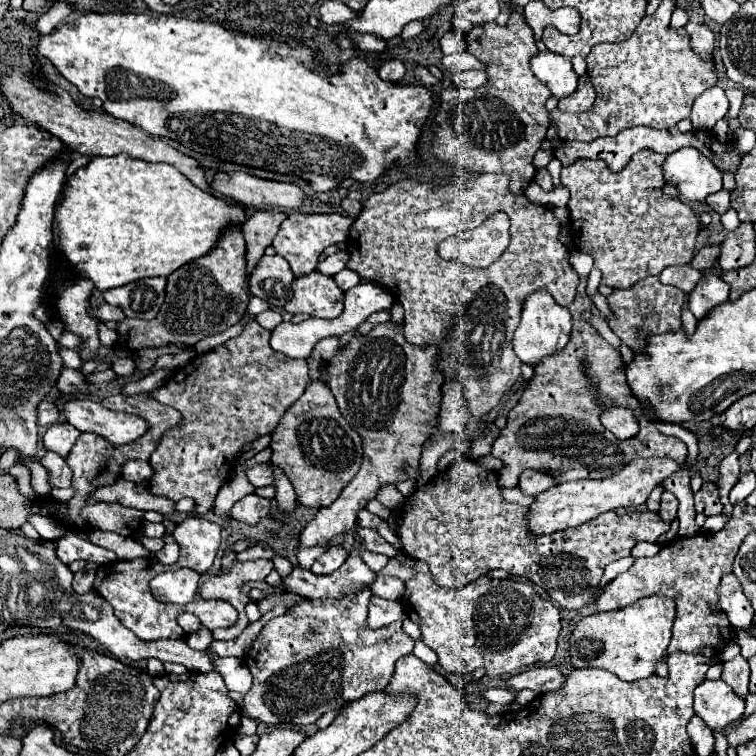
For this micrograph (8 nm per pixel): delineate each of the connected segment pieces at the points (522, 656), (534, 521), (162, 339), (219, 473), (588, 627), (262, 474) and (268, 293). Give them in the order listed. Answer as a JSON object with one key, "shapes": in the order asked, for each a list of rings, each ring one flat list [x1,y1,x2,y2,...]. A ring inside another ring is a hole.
{"shapes":[[[417,561,413,569,415,575,405,583,405,595,401,603,405,605,409,619,419,623,423,633,423,643,437,653,439,665,445,671,456,675,467,675,485,665,485,671,491,677,509,675,517,671,517,667,527,667,539,661,547,663,555,657,557,637,561,633,561,613,559,607,553,605,543,595,539,595,533,585,525,581,503,581,503,579,481,577,475,583,459,591,453,591,453,589,441,589,433,583,427,563]],[[667,457,633,459,617,475,611,475,611,477,605,477,605,479,583,479,583,481,559,483,555,487,547,489,545,493,537,495,537,501,531,505,531,513,527,515,529,529,535,535,549,535,549,533,555,533,555,531,563,531,563,529,569,529,569,527,583,525,583,523,595,519,601,513,607,513,611,509,619,509,619,507,627,509,627,507,645,505,651,491,655,487,663,485,663,481,669,475,677,473,683,467,687,469,689,463,679,465,677,461,667,459]],[[239,227,227,229,211,253,207,253,203,259,183,265,179,271,167,277,165,303,153,321,125,319,117,325,119,345,133,353,141,347,163,347,169,343,195,345,197,341,235,325,243,317,251,297,247,289,245,265,243,233]],[[251,319,241,335,225,341,213,351,195,355,193,361,189,361,191,365,177,369,173,373,173,379,169,379,163,387,151,393,153,399,181,413,181,423,163,433,159,441,159,449,155,449,155,453,149,459,149,465,153,467,149,489,153,495,165,497,171,501,189,497,195,501,193,515,205,515,207,511,211,511,217,491,221,489,221,485,227,481,229,473,237,465,237,455,241,447,255,441,257,437,273,433,283,413,299,399,299,395,303,395,309,383,307,361,291,359,287,355,273,351,269,347,269,337,271,333,265,331,255,319]],[[661,595,639,599,625,609,595,613,581,619,573,631,573,665,599,667,623,681,639,681,655,673,659,661,667,659,667,645,675,621,675,601]],[[269,463,255,465,253,469,247,471,247,477,253,485,273,485,273,481,275,481,275,475,273,475,273,469]],[[261,257,249,277,249,289,271,307,283,307,291,301,293,279,293,271,283,257]]]}

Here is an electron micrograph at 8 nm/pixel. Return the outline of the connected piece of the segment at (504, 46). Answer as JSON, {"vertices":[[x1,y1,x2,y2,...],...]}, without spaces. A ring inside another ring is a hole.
{"vertices":[[511,13,507,25,503,27,497,23,473,27,465,35,465,43,471,55,487,63,485,71,489,75,489,81,479,89,445,89,441,93,441,109,437,115,433,137,433,155,453,165,465,165,477,173,507,173,511,177,511,191,523,193,535,175,533,157,539,151,549,127,549,113,545,109,545,101,551,97,551,91,531,73,529,67,531,55,537,53,533,31,519,13],[453,135,461,141,451,141]]}

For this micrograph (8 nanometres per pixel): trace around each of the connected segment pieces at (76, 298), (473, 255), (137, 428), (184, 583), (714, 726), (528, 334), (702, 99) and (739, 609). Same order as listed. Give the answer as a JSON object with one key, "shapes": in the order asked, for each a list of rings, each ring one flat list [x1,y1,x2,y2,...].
{"shapes":[[[77,279,57,297,57,313,65,323,65,329,77,333,83,339,83,351,79,355,85,361,89,361,99,347,99,335,97,335,99,321,89,315,91,307,89,299,93,289,95,285,89,283,89,279]],[[497,213,477,229,449,237,439,245,443,259,461,261,473,267,489,267,509,245,509,217]],[[71,399,65,403,63,413,81,433,95,433,115,445,131,443,143,437,149,429,149,423,139,415,117,413,91,399]],[[193,569,167,571,151,579,151,591,159,601,187,605,197,593,199,573]],[[705,679,695,689,695,713,707,723,711,731,725,729,727,725,735,723,745,709,745,699,737,697,733,689,717,679]],[[535,291,533,295,527,295,521,311,521,323,513,335,513,351,523,363,535,365,545,355,555,353,557,349,563,349,569,341,571,333,571,315,567,309,555,303,549,291]],[[711,87,705,93,701,93,691,111,691,121,695,129,713,129,719,119,727,115,729,99,721,87]],[[733,573,723,575,719,583,719,605,727,613,727,619,737,629,749,629,753,621,753,607,743,595,741,583]]]}

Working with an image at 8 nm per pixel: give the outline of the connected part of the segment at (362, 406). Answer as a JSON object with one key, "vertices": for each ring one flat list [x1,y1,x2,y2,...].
{"vertices":[[379,323,371,333,367,335,353,335,353,339,331,357,331,361,321,365,321,377,331,389,331,393,337,399,341,415,347,419,351,429,355,429,363,439,363,463,357,475,347,483,347,487,341,491,339,499,327,507,319,509,315,519,303,529,299,539,299,549,313,547,313,545,325,545,333,535,339,535,343,531,349,531,357,525,357,513,363,509,371,499,377,497,379,489,383,485,395,485,399,481,417,481,421,477,419,471,419,459,421,459,421,447,431,437,431,431,437,423,439,413,439,401,441,401,441,385,443,375,437,371,437,357,439,351,435,345,427,347,415,347,405,341,403,335,403,323]]}

